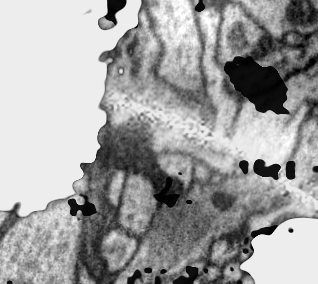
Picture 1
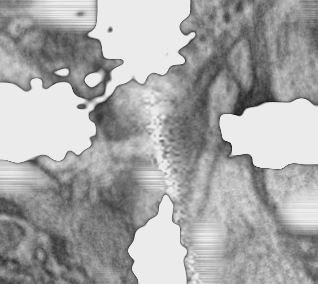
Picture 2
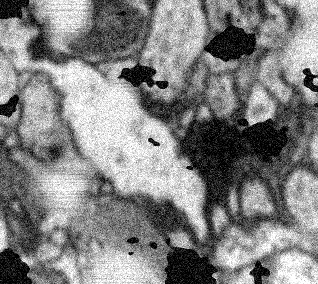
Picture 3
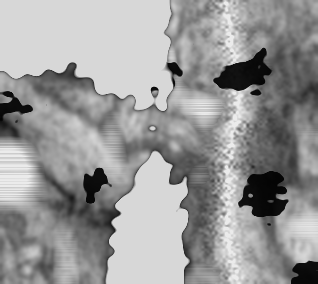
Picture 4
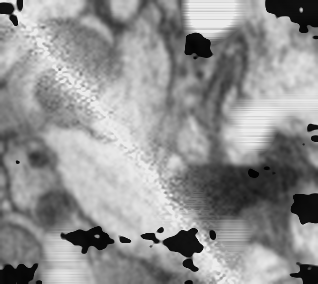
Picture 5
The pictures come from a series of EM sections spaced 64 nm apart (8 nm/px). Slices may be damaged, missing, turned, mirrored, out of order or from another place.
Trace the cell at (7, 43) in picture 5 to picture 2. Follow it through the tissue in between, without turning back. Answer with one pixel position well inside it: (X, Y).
(15, 26)

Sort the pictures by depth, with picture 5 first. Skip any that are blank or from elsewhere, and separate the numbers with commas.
5, 3, 4, 2, 1

